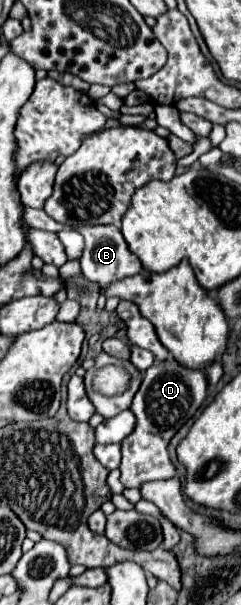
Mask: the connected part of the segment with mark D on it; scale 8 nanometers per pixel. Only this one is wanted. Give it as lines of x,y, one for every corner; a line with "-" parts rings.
166,360
162,364
154,362
146,370
140,390
136,392
130,410
136,416
134,432
120,444
122,446
122,464
120,464
120,482
126,488
138,488
144,482
176,478
178,470
170,460
168,442
172,436
196,414
206,398
208,382
202,372
188,372
176,360

